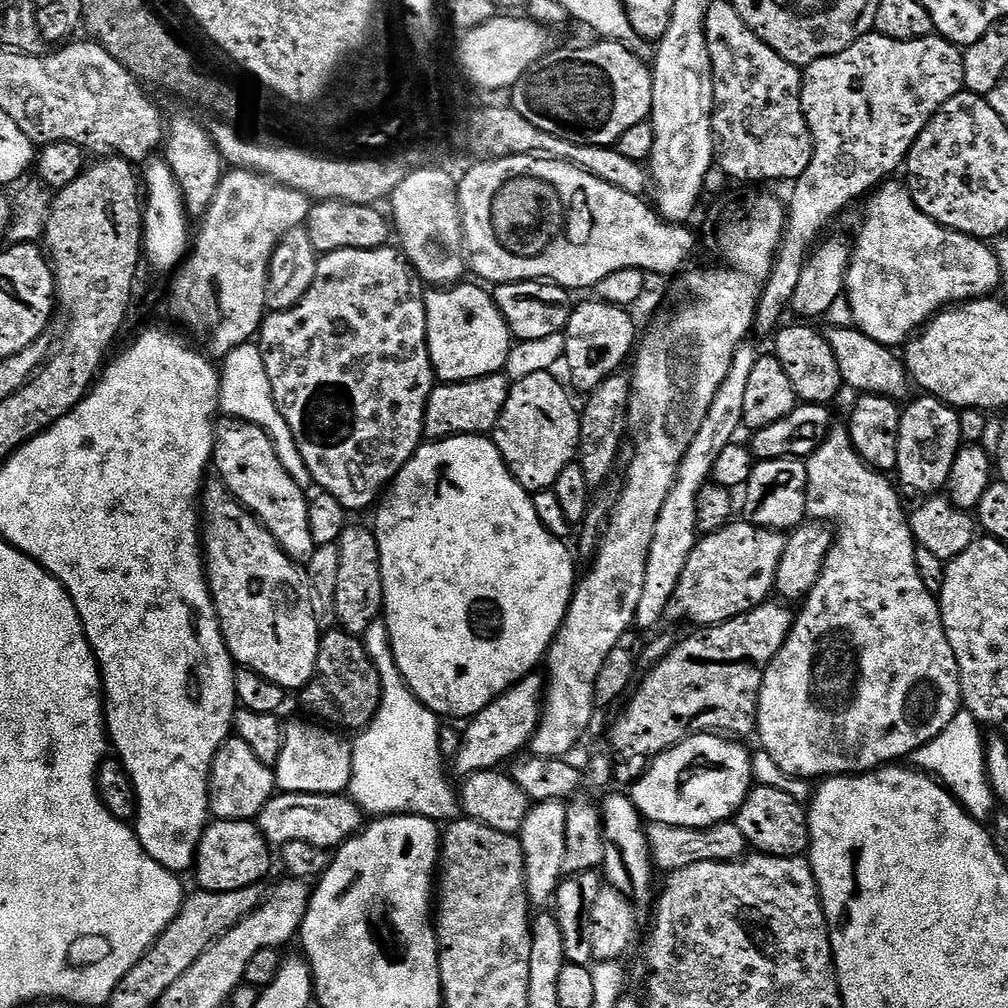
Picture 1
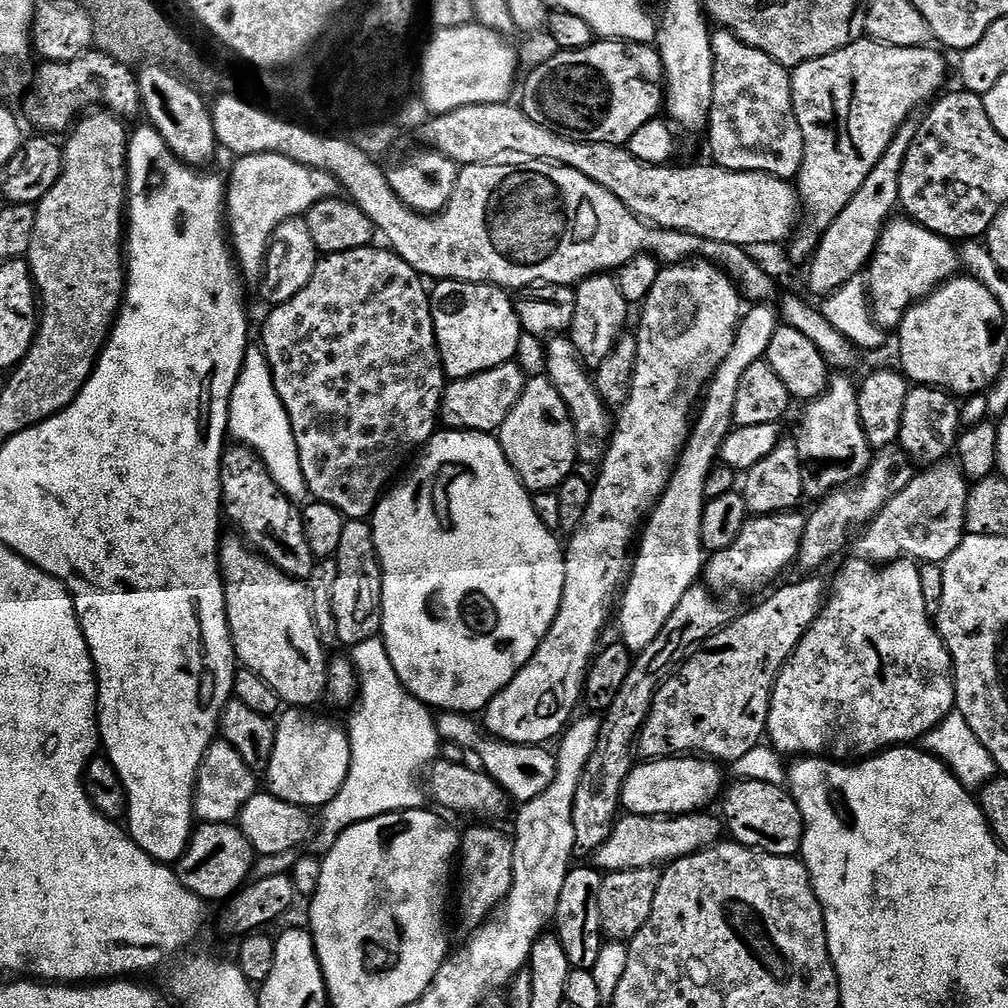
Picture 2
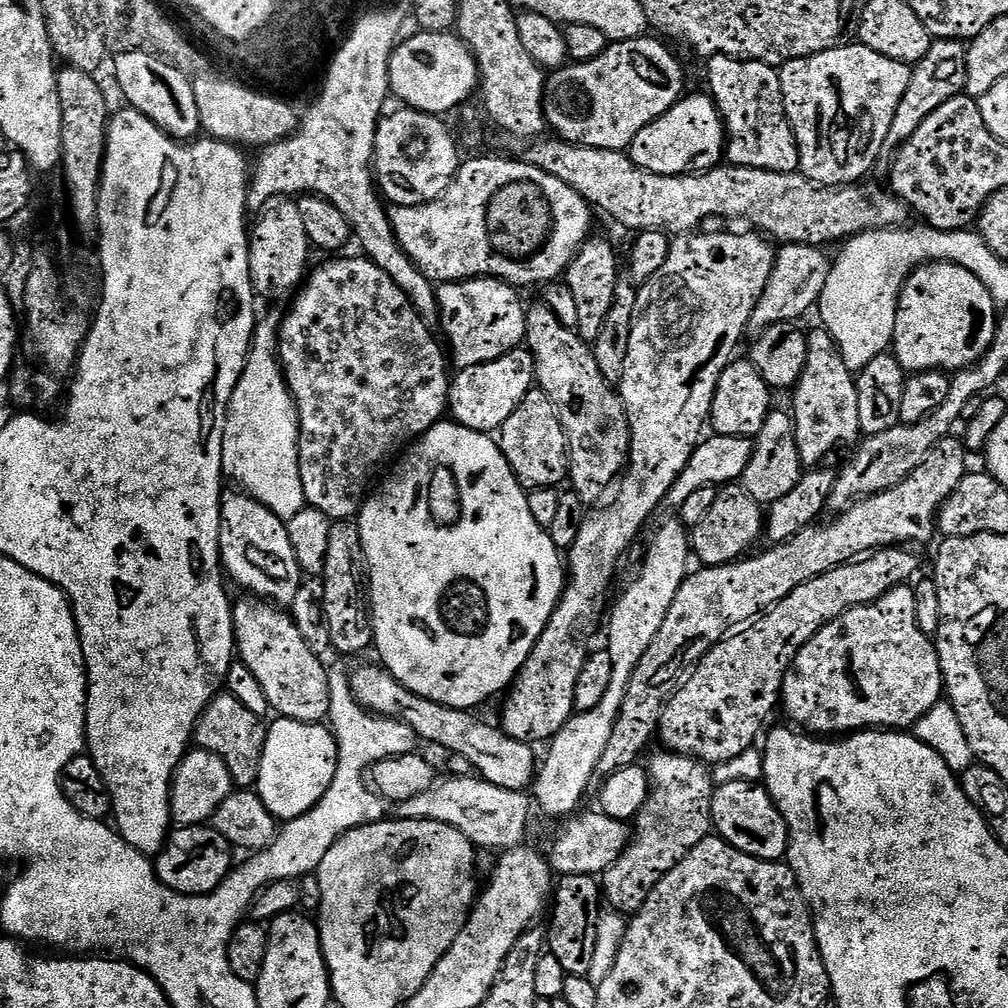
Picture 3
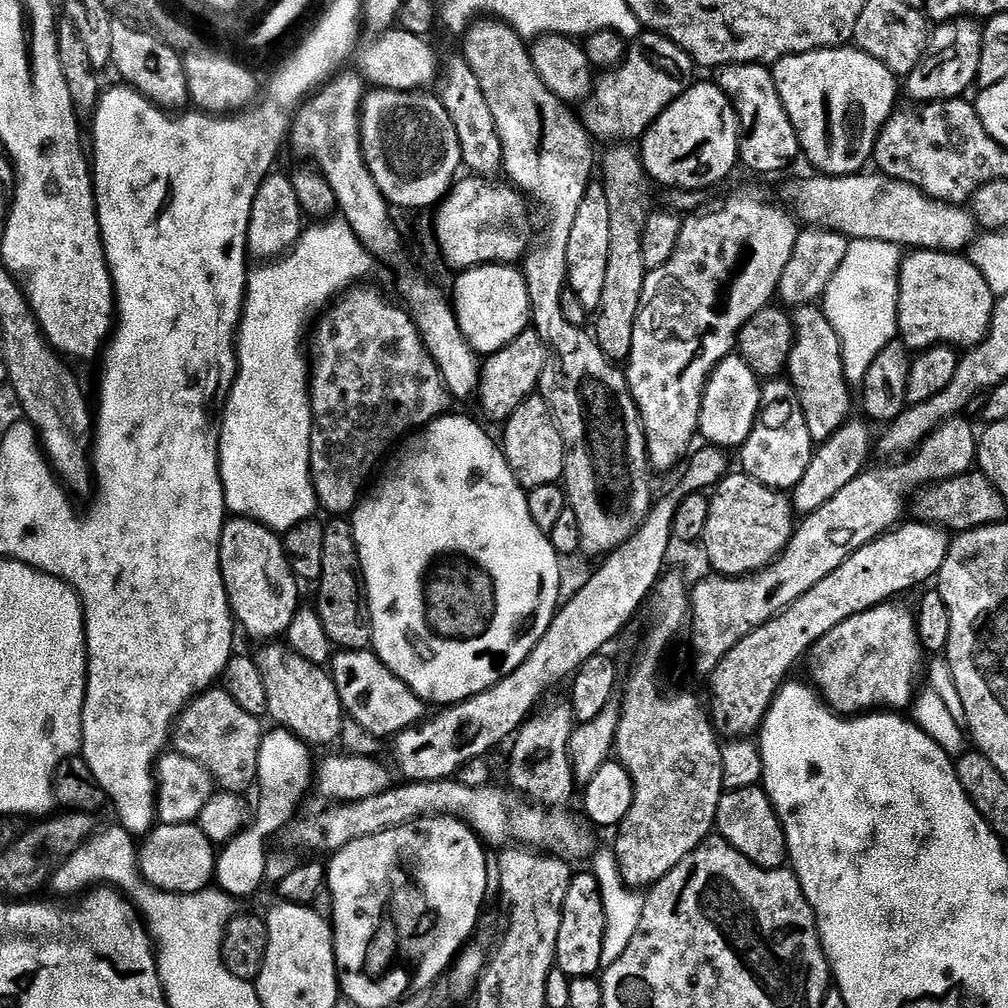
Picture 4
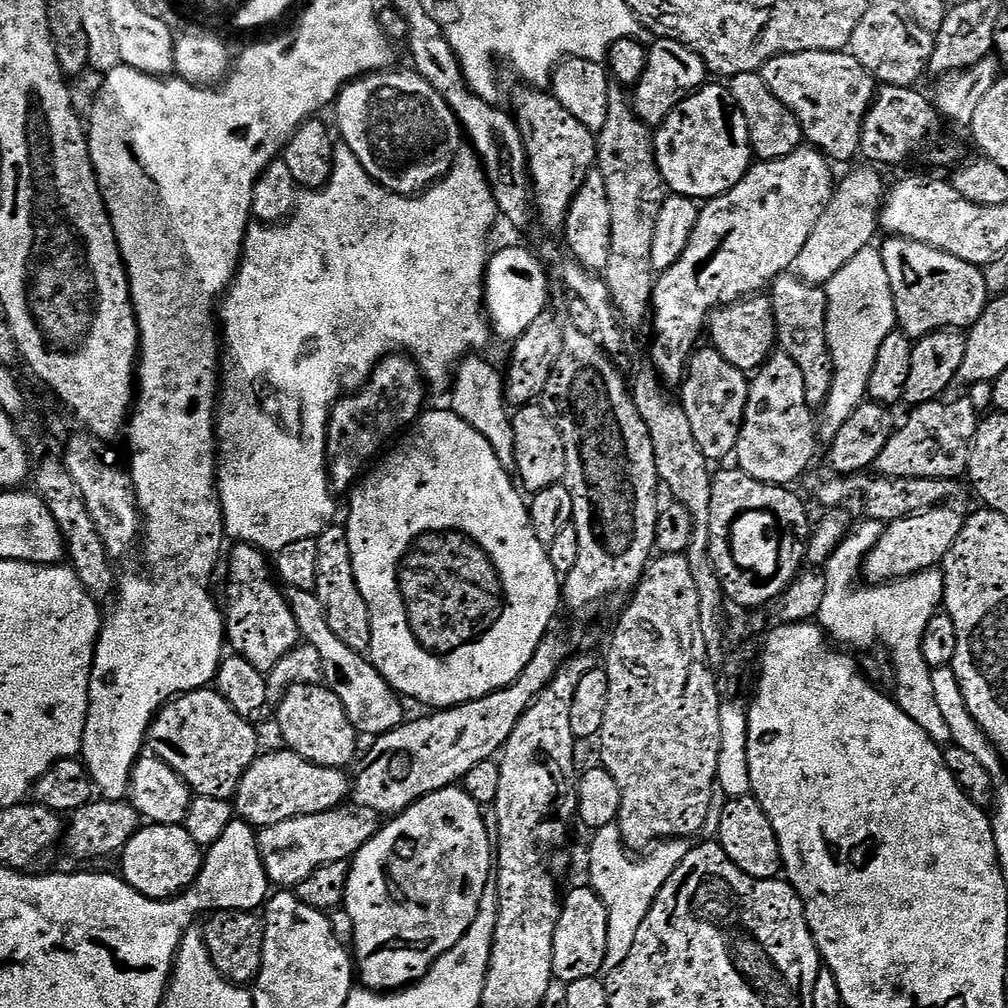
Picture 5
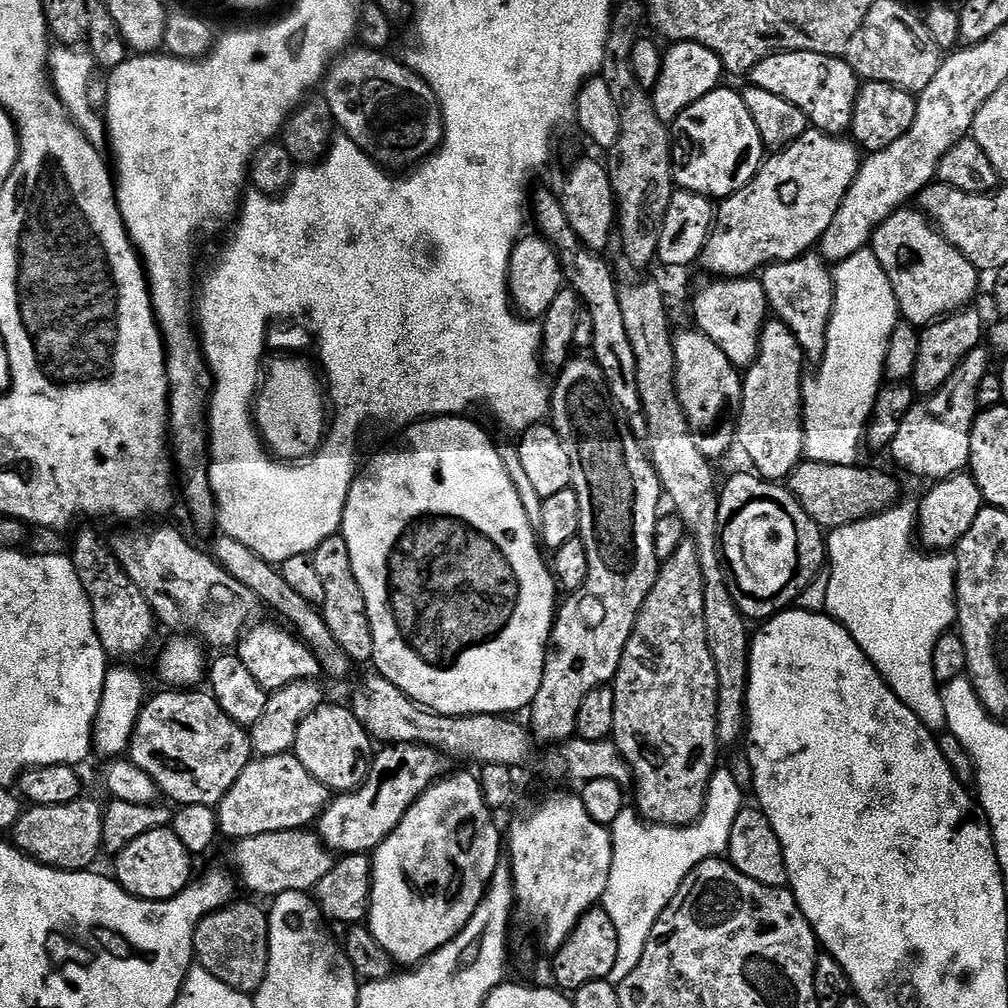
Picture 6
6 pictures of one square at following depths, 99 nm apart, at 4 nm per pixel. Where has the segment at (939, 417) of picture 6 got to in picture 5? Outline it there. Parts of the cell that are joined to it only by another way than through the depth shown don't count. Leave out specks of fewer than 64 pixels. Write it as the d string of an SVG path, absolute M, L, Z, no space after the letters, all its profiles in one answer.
M941 398L931 400L929 404L917 404L911 409L908 421L897 427L892 436L882 446L882 454L878 454L874 465L875 471L881 476L894 478L942 478L943 480L960 480L968 471L972 443L976 437L978 413L968 398L948 400Z

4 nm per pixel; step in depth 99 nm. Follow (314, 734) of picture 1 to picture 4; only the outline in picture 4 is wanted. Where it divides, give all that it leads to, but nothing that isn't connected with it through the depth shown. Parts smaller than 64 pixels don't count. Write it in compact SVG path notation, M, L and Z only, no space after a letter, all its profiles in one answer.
M284 729L271 730L265 733L259 748L256 784L260 788L260 798L257 808L255 805L251 824L229 844L223 845L216 857L215 883L219 891L227 892L233 898L252 896L263 886L264 874L268 870L264 838L281 833L295 819L296 806L314 780L314 760L312 764L311 749L306 743Z

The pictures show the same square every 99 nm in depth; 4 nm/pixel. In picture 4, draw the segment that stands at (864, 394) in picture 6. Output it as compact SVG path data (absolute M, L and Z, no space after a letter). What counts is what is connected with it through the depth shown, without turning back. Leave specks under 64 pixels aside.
M853 240L846 250L844 264L838 266L836 279L828 283L826 293L826 311L830 318L830 326L836 328L836 334L844 349L844 370L849 385L863 385L868 368L874 366L874 358L882 354L885 344L893 343L897 335L896 307L898 306L898 294L900 293L900 261L901 249L890 242L874 242L873 240Z

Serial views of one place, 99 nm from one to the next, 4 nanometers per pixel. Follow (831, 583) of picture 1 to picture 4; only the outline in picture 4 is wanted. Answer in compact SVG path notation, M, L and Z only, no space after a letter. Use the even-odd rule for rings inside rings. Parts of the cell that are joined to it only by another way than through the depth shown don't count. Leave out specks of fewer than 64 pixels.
M811 302L797 307L791 313L793 342L786 376L798 394L806 427L810 429L810 438L814 442L823 442L847 424L853 412L852 396L848 393L850 385L844 370L844 349L836 328L830 326L827 311L823 307L816 307L820 306ZM896 602L879 604L877 608L866 610L854 618L846 618L846 622L834 626L834 630L822 637L808 653L806 664L808 663L808 672L812 675L811 683L832 711L841 714L867 714L873 710L904 710L913 703L922 649L916 633L915 615L898 605Z

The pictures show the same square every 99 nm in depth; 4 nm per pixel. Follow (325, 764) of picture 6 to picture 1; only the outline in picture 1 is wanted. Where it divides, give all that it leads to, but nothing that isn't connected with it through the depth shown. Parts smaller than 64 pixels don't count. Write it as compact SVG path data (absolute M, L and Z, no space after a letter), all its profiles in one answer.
M219 482L209 483L202 493L200 538L208 589L212 592L216 617L220 620L220 629L233 661L239 667L262 674L262 678L270 678L270 682L285 690L305 688L316 673L322 635L307 567L291 560L263 522L243 508L230 495L228 487Z

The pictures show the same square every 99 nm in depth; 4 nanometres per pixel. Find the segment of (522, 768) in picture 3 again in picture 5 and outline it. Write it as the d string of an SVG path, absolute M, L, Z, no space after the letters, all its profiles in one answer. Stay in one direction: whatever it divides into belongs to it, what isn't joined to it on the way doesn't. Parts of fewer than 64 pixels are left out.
M288 588L286 595L288 605L294 614L294 622L298 622L303 643L314 646L318 650L318 658L322 662L323 683L334 694L338 694L338 702L346 710L346 718L356 727L357 733L368 735L368 738L384 736L399 724L405 723L404 708L401 697L382 678L371 659L367 655L350 650L330 630L330 622L326 622L326 614L322 610L322 602L318 602L315 592Z

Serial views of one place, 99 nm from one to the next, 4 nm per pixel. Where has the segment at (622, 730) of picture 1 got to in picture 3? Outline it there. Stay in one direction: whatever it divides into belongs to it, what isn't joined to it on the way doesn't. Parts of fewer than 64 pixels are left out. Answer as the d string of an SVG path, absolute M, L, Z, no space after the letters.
M908 546L880 548L851 564L802 582L775 608L714 645L700 659L690 682L664 707L658 729L658 740L664 743L661 745L667 751L693 756L709 766L730 762L753 747L765 731L768 715L775 708L777 711L781 703L784 675L802 646L851 608L873 604L890 590L907 585L920 568L920 560L912 552L915 551Z

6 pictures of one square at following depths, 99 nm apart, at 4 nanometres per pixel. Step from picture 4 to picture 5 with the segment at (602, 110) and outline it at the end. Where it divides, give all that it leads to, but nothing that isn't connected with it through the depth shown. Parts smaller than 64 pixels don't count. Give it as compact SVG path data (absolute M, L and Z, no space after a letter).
M656 38L651 42L653 44L648 48L646 68L642 70L640 80L631 89L630 103L640 121L649 126L659 126L687 96L704 87L706 69L702 58L679 40Z

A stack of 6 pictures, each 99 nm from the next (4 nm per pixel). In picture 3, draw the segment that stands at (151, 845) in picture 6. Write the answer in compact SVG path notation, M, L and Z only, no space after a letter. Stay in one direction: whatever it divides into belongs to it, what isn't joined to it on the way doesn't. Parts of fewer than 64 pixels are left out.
M189 824L177 827L169 835L168 843L155 857L154 863L158 878L166 886L170 886L170 890L187 896L209 896L228 879L229 872L233 871L232 855L232 845L215 826Z

